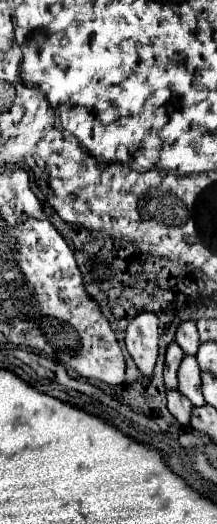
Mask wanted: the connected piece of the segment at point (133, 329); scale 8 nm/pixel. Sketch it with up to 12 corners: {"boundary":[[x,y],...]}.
{"boundary":[[138,313],[126,329],[126,349],[150,377],[158,357],[158,319]]}

